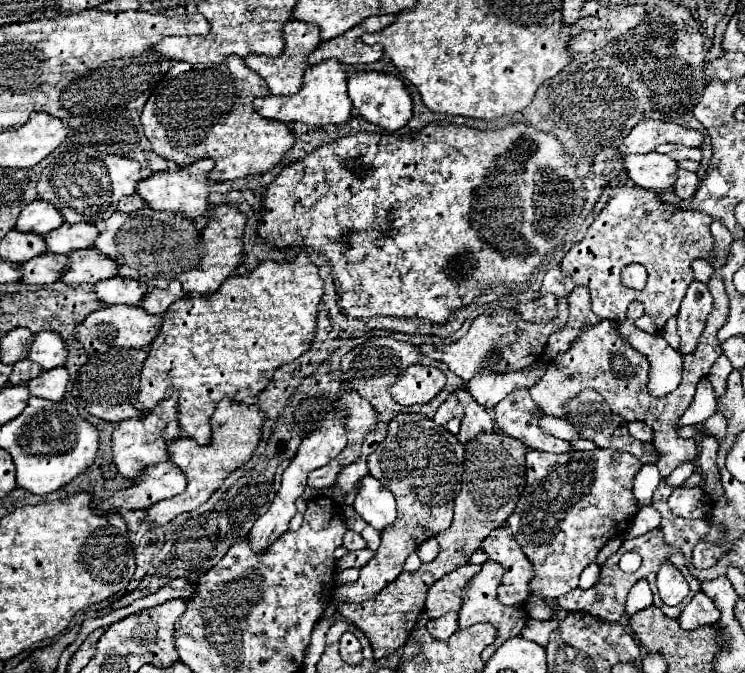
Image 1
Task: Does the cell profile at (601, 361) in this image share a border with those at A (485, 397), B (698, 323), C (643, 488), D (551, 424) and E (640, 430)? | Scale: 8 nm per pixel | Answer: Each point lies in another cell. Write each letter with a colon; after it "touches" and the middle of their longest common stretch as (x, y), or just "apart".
A: touches (539, 378)
B: touches (706, 320)
C: touches (658, 469)
D: touches (554, 415)
E: touches (646, 424)

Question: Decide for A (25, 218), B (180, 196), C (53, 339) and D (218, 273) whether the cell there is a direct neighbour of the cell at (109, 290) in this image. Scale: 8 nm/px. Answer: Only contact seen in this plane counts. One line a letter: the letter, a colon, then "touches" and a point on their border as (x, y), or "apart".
A: apart
B: apart
C: apart
D: touches (134, 279)

